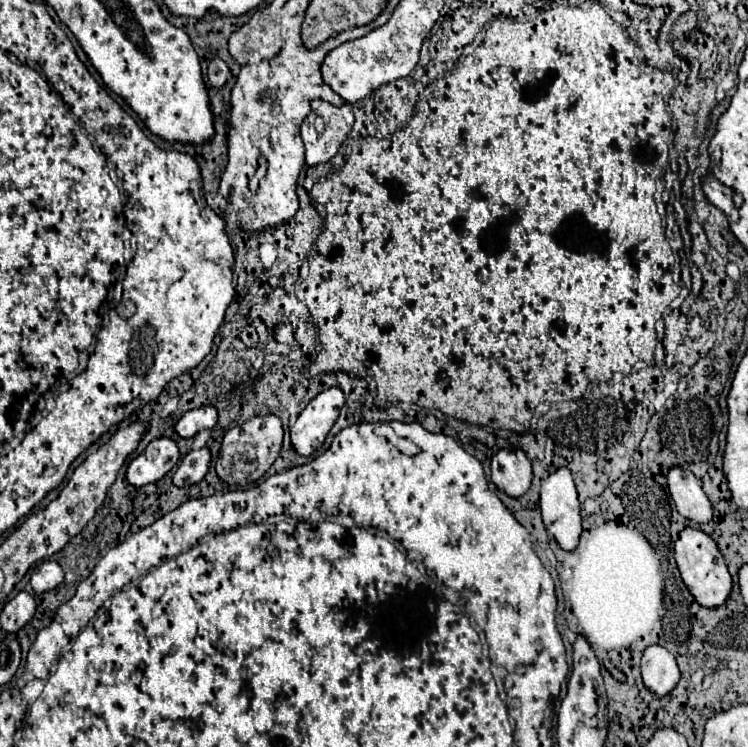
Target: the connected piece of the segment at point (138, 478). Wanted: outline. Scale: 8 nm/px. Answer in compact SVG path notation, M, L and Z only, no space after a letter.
M172 438L152 440L130 464L126 470L126 480L132 486L146 486L158 482L166 472L170 472L180 458L178 446Z

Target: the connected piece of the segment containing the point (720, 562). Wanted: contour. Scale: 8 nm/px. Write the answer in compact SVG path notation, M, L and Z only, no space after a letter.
M684 528L674 544L674 556L680 570L680 576L690 590L690 594L696 598L696 602L704 608L718 608L726 604L730 592L732 592L732 576L724 564L724 558L716 546L716 542L704 534L702 530Z

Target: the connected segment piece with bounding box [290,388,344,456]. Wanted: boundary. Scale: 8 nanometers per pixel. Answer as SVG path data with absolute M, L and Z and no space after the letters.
M328 388L320 392L290 426L292 446L300 456L314 454L326 440L334 426L340 408L344 406L344 394L340 388Z

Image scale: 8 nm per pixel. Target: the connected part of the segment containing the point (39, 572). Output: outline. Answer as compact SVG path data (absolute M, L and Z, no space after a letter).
M46 560L34 570L34 574L30 578L30 586L34 588L36 594L42 594L42 592L54 590L62 580L64 580L64 572L58 566L58 562Z

